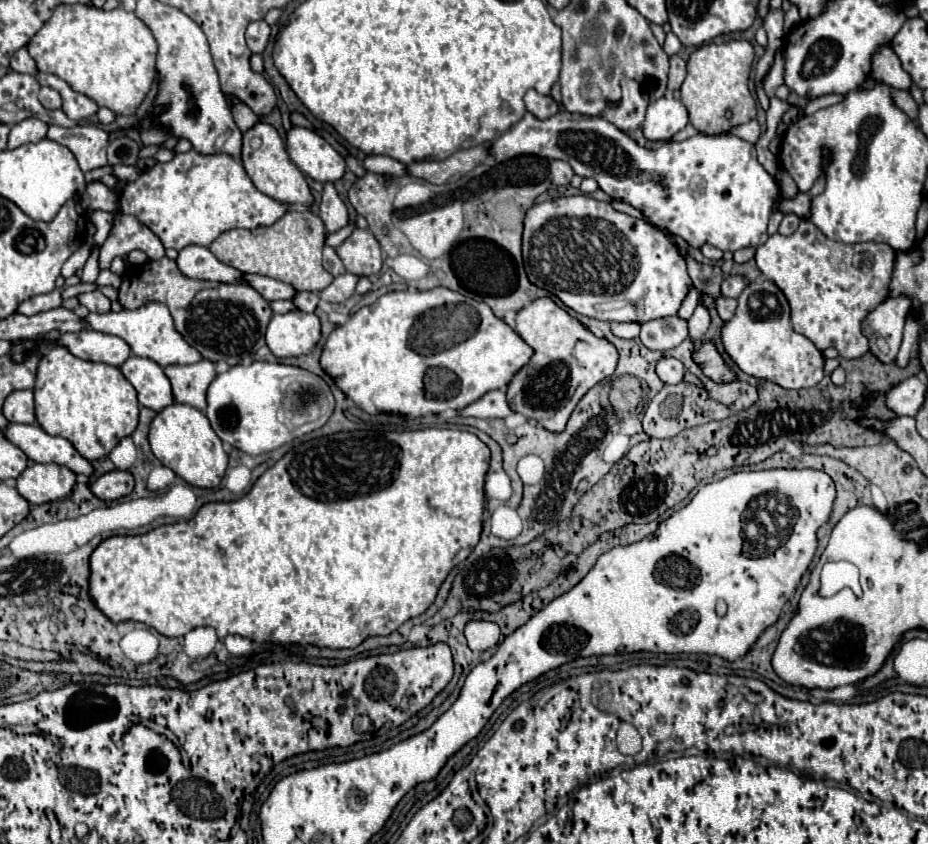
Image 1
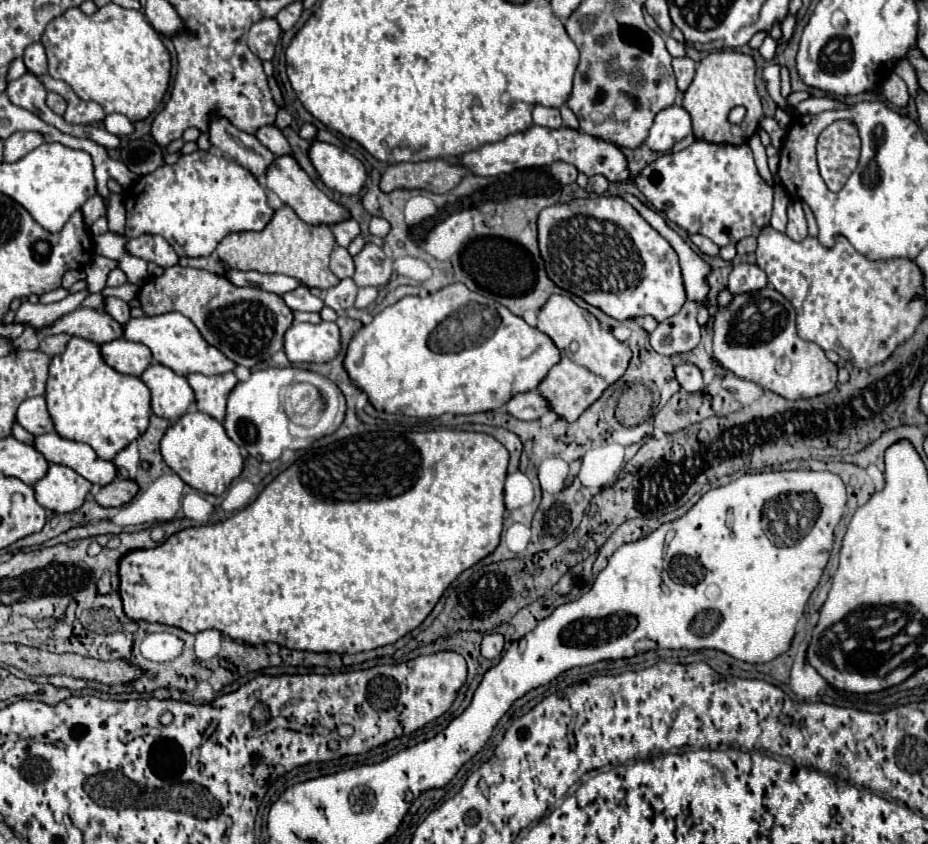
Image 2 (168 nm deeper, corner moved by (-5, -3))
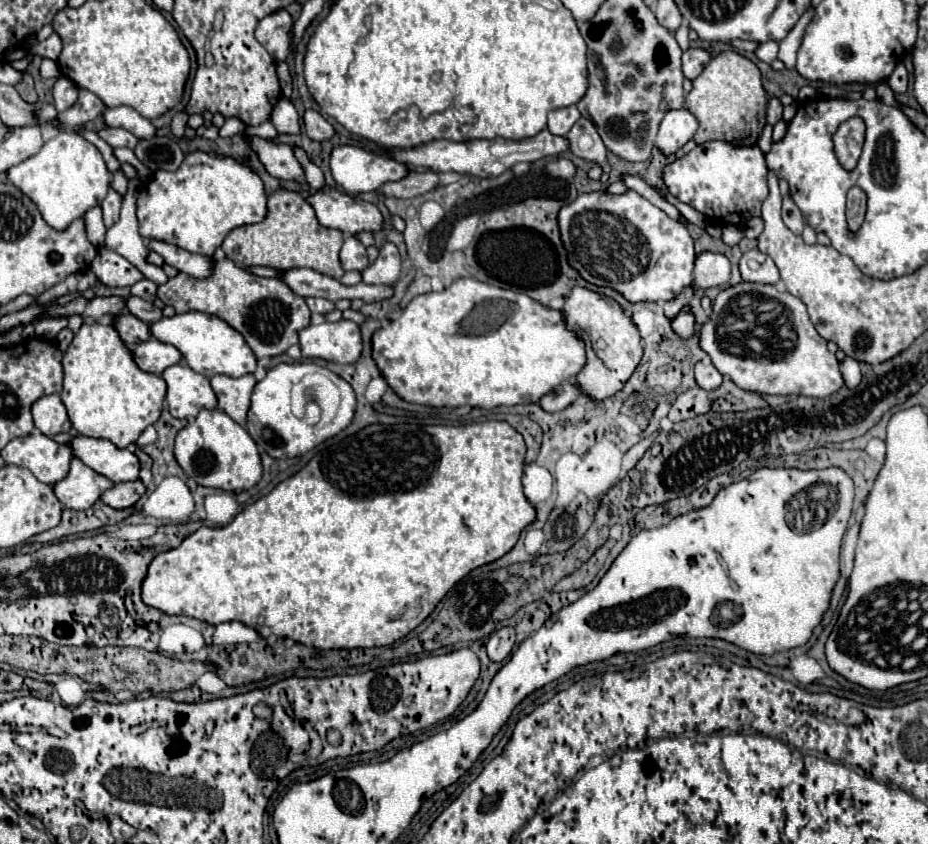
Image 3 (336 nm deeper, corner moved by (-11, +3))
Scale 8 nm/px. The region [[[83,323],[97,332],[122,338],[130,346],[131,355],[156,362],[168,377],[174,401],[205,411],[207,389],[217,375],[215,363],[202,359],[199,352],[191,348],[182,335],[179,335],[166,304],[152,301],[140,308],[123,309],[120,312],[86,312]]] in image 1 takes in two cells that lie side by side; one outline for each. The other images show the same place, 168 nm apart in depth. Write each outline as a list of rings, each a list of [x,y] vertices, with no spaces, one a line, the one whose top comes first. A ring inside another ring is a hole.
[[[152,301],[140,306],[140,308],[123,309],[120,312],[86,312],[83,316],[83,323],[86,323],[90,329],[97,330],[97,332],[122,338],[130,346],[131,355],[148,358],[163,369],[172,364],[195,364],[202,359],[199,352],[195,351],[195,348],[191,348],[182,335],[179,335],[169,309],[166,304],[160,302]]]
[[[201,359],[195,364],[168,365],[163,370],[171,384],[174,401],[204,412],[208,386],[217,375],[215,363]]]

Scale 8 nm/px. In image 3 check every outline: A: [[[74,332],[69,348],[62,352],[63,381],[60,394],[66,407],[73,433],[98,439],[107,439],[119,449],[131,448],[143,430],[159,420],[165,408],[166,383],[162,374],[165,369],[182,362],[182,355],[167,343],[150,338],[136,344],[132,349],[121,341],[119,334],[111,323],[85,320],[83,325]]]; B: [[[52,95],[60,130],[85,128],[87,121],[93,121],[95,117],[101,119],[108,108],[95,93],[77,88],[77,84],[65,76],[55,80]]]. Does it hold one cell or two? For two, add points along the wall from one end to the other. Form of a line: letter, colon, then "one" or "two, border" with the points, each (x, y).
A: two, border (131, 349), (130, 352), (134, 362), (142, 370), (161, 376)
B: two, border (79, 88), (76, 100), (58, 113)

